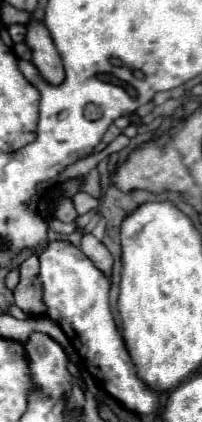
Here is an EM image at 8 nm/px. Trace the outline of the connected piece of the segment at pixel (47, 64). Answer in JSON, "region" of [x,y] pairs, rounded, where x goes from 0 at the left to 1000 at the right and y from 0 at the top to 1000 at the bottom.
{"region":[[[149,47],[129,57],[129,104],[158,118],[158,147],[218,190],[248,199],[297,199],[317,190],[307,142],[218,52]]]}

